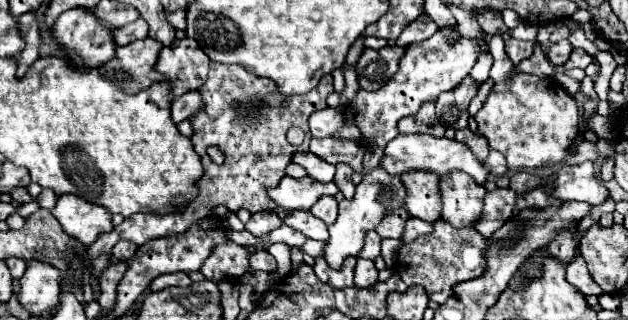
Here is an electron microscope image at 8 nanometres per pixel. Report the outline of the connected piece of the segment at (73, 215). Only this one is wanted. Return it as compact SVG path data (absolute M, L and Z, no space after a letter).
M76 194L60 196L52 212L62 228L82 244L90 244L98 238L98 234L114 228L110 220L112 214L106 212L104 206L92 204Z

